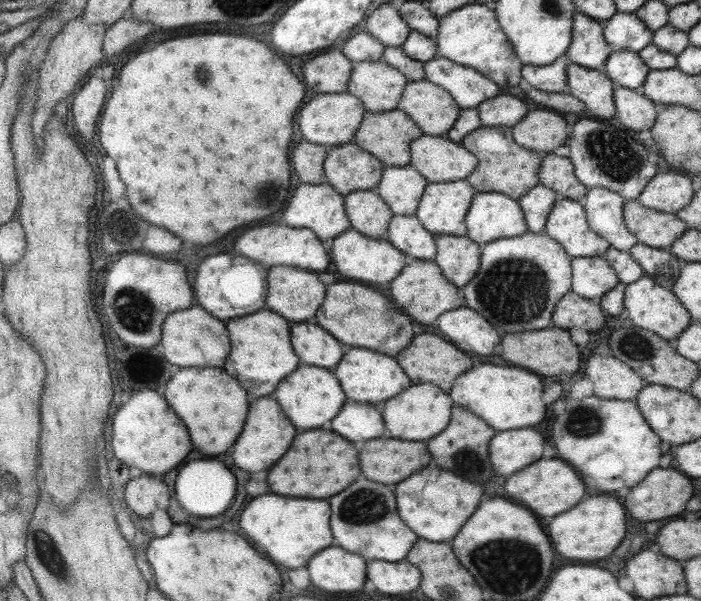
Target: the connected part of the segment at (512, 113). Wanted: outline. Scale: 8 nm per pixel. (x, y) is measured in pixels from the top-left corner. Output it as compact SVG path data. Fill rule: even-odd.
M501 92L477 106L478 117L483 127L512 127L527 113L527 106L519 98Z

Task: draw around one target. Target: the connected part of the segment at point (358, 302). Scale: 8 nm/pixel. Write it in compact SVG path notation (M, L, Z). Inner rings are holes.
M334 282L327 285L325 298L312 320L341 344L361 346L387 356L395 356L409 344L413 336L413 322L401 310L392 300L389 302L383 294L371 290L367 284Z

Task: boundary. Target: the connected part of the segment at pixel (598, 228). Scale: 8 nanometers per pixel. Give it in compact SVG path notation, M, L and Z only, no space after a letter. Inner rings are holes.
M601 187L588 189L581 199L589 228L597 234L597 236L604 238L609 243L609 246L621 252L628 252L628 250L638 242L635 235L631 234L629 230L627 230L627 227L625 227L622 217L624 201L621 195Z

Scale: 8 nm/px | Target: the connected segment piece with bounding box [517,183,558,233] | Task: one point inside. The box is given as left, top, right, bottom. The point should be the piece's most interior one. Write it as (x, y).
(536, 203)

